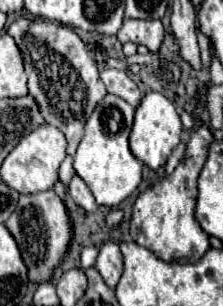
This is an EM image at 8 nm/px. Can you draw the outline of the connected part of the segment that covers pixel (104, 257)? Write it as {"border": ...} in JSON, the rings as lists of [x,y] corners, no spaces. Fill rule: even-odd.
{"border":[[[107,242],[101,246],[95,268],[109,288],[115,288],[119,284],[123,274],[123,256],[115,242]]]}

